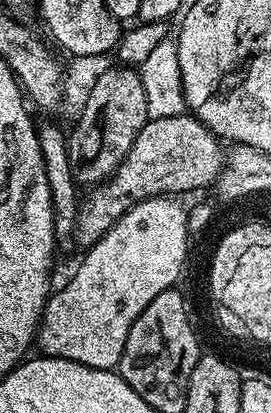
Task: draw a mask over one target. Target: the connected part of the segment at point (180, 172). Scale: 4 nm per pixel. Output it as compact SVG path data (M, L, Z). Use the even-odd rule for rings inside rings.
M187 112L165 119L148 121L138 132L130 152L107 182L89 189L88 199L79 203L76 212L75 245L93 246L130 208L148 198L184 196L191 190L204 190L215 183L226 165L226 150L221 139L207 130Z

